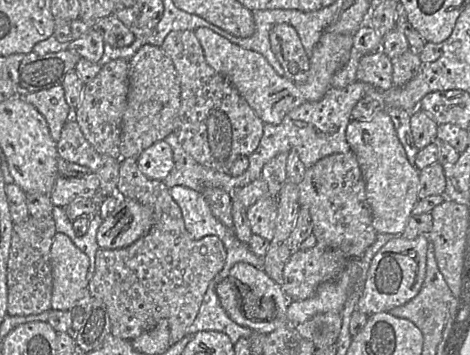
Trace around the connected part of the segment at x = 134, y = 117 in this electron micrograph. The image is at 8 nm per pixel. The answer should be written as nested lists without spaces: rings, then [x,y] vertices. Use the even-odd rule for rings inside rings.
[[[142,46],[129,60],[129,88],[120,137],[120,159],[138,159],[152,144],[173,133],[180,105],[180,82],[171,58],[158,46]]]

